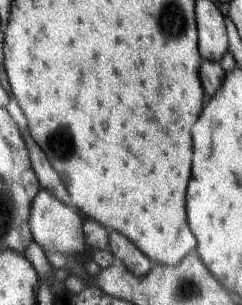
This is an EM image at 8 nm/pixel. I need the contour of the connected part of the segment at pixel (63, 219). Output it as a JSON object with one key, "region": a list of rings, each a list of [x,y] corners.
{"region":[[[41,188],[41,193],[37,194],[32,203],[29,223],[31,224],[32,241],[35,241],[45,253],[63,253],[67,257],[73,257],[73,255],[85,251],[84,229],[81,229],[84,221],[81,221],[81,215],[75,209],[67,207],[52,193],[45,191],[45,188]]]}

